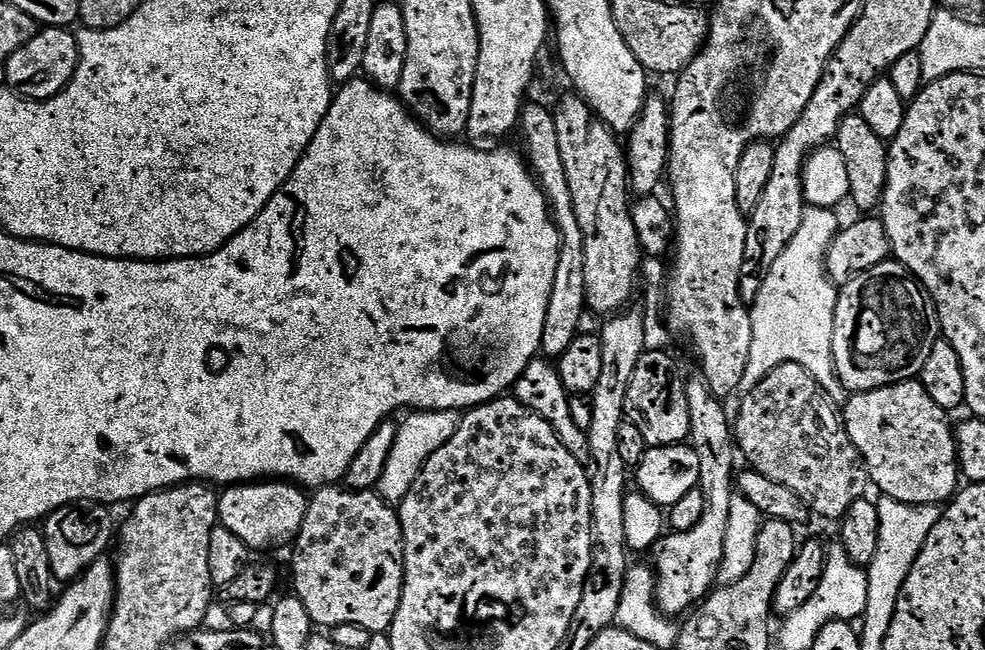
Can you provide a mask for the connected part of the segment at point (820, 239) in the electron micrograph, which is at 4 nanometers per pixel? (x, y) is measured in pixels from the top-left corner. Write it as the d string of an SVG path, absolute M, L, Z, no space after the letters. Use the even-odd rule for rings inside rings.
M805 207L802 226L798 226L798 234L790 238L786 250L778 254L778 262L764 276L762 286L758 290L758 298L751 305L752 341L750 342L750 362L746 362L746 374L742 376L740 392L754 390L770 370L783 364L797 364L806 369L818 383L824 387L824 392L833 402L845 399L846 389L836 373L832 357L832 339L834 338L834 310L836 309L837 285L828 277L828 251L832 240L842 227L842 221L831 208Z

